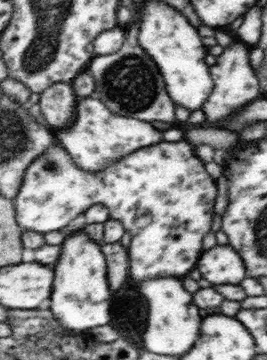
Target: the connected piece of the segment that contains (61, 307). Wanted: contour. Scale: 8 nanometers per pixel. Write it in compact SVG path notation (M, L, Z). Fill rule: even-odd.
M83 232L66 236L60 243L60 255L52 266L55 279L51 298L46 306L64 330L70 333L89 333L92 327L106 325L110 319L110 280L107 260L96 243Z

